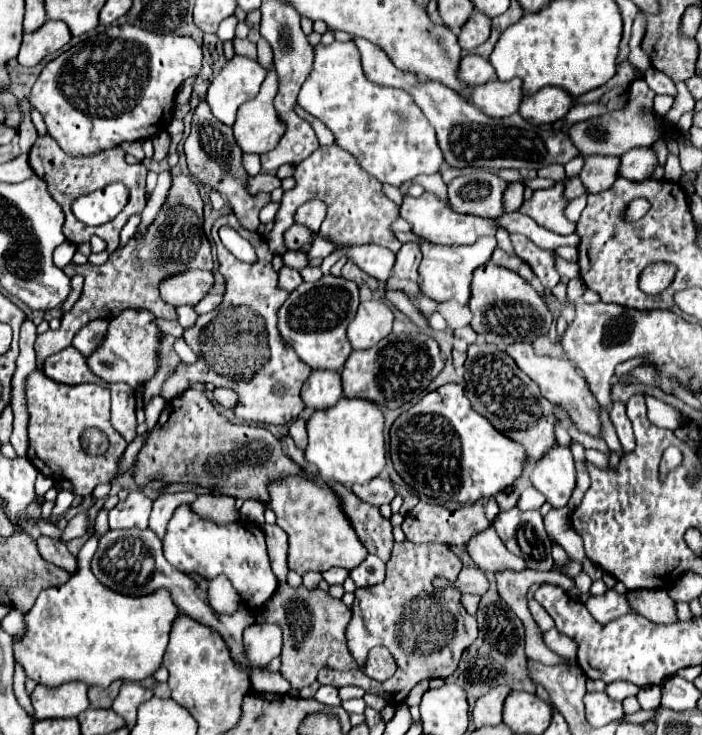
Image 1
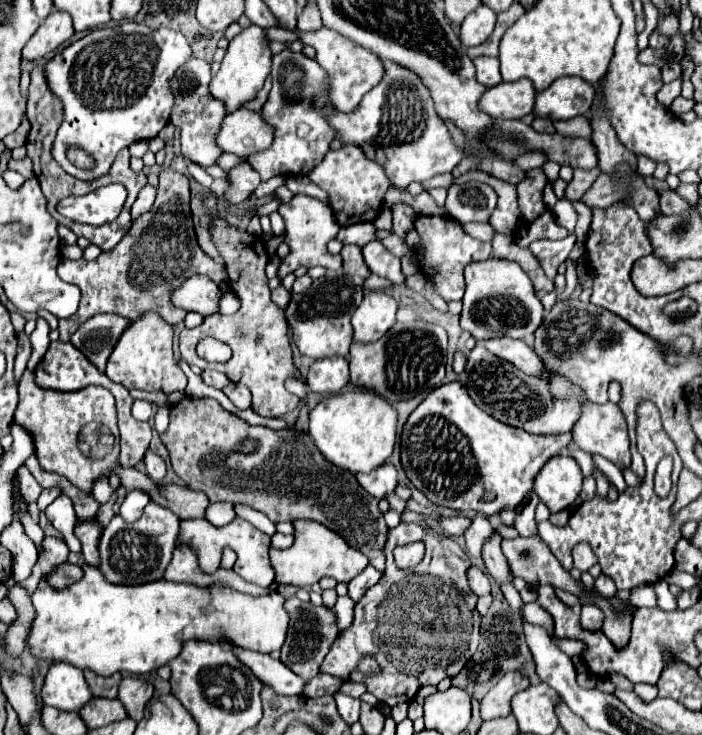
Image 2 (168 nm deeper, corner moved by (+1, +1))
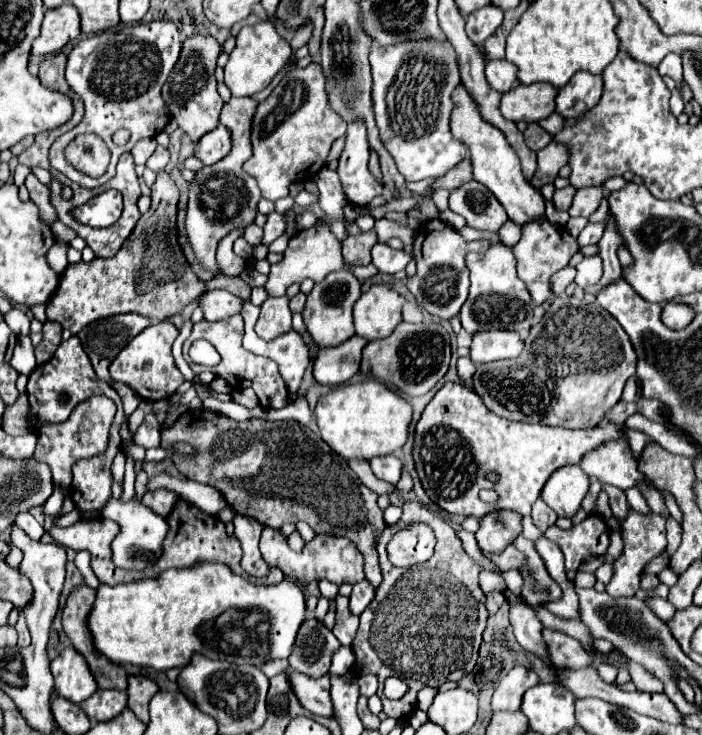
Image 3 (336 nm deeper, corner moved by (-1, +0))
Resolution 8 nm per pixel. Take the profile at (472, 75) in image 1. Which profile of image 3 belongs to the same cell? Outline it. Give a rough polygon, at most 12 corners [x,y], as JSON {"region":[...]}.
{"region":[[506,59],[486,61],[486,79],[504,93],[516,83],[516,67]]}

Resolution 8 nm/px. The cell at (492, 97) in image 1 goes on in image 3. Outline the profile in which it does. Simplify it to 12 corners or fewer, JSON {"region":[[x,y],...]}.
{"region":[[548,83],[514,85],[502,95],[508,121],[540,121],[554,111]]}

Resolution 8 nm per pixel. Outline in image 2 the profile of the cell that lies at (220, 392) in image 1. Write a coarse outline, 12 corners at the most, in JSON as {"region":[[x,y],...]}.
{"region":[[230,382],[222,391],[237,408],[250,408],[245,385]]}

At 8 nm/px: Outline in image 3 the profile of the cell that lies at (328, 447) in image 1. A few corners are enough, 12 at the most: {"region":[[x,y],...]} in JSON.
{"region":[[376,379],[322,395],[320,437],[344,459],[392,455],[412,407]]}

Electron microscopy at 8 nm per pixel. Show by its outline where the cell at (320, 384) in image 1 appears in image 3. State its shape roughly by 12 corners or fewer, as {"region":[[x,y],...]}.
{"region":[[354,335],[344,345],[320,349],[314,379],[344,385],[360,367],[368,341]]}

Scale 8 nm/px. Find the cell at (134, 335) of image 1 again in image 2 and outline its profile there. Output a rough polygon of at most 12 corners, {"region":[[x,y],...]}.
{"region":[[148,312],[120,336],[106,376],[128,390],[184,390],[172,326]]}

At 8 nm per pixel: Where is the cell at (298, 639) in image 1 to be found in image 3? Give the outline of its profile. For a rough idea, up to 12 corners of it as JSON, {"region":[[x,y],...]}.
{"region":[[306,617],[288,657],[308,677],[330,669],[340,641]]}

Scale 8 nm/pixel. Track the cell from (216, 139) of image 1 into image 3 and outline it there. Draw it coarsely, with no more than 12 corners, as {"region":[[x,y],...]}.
{"region":[[212,37],[186,39],[162,89],[194,145],[216,129],[224,101]]}

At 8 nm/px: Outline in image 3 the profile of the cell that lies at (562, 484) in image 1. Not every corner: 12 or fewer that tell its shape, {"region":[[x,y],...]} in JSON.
{"region":[[578,465],[560,467],[546,481],[542,501],[572,517],[590,479]]}

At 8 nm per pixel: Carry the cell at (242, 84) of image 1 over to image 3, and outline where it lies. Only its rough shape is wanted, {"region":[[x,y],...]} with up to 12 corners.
{"region":[[268,21],[246,25],[224,67],[234,97],[268,87],[290,59]]}

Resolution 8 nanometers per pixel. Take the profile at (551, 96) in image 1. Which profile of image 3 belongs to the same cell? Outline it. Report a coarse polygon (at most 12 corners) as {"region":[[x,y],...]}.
{"region":[[576,73],[556,95],[556,113],[572,119],[602,95],[602,77]]}

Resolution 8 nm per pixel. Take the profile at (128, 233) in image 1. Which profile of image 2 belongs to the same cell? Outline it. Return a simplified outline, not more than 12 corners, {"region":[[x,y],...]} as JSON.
{"region":[[150,184],[140,190],[132,206],[132,218],[140,218],[152,208],[156,188]]}

